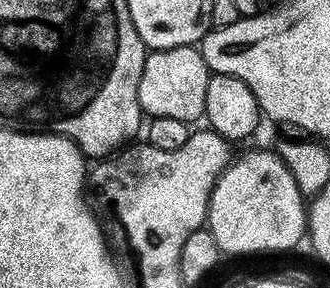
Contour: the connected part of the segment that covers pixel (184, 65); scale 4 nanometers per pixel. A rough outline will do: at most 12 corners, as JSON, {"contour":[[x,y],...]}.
{"contour":[[197,46],[146,53],[139,104],[149,118],[196,123],[210,68]]}

